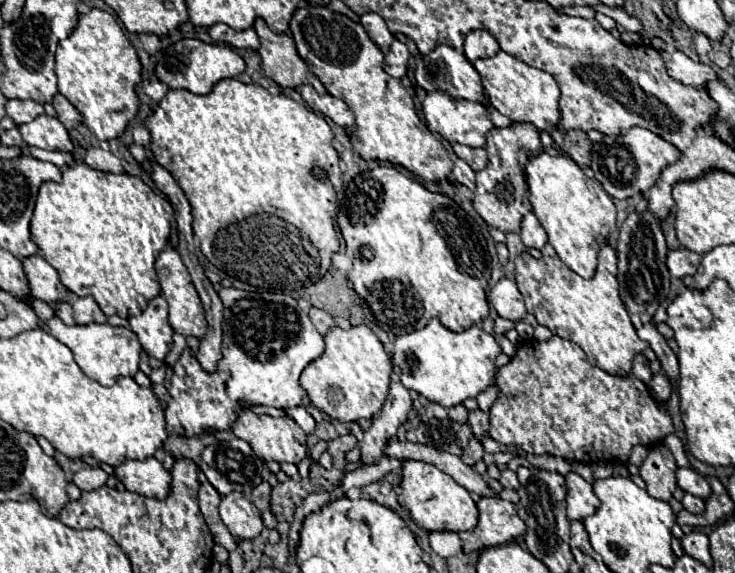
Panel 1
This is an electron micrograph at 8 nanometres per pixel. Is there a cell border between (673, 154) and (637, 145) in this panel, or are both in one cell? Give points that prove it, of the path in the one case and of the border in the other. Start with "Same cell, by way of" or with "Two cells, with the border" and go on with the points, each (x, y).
Same cell, by way of (669, 151)

